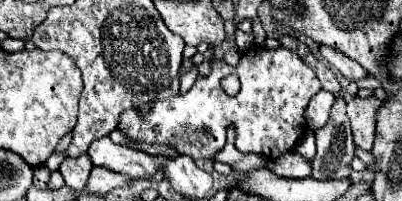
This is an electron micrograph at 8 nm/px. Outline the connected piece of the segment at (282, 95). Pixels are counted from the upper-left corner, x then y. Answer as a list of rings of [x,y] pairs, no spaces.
[[[254,46],[242,54],[236,64],[236,74],[242,88],[236,96],[226,96],[220,82],[234,66],[224,60],[212,60],[212,74],[208,78],[198,78],[190,92],[176,94],[166,100],[158,100],[150,114],[142,116],[136,108],[126,110],[120,118],[120,130],[132,140],[168,144],[180,154],[188,154],[194,160],[212,158],[224,144],[228,126],[236,130],[236,148],[240,152],[262,154],[264,158],[282,156],[296,148],[298,138],[306,130],[306,106],[314,94],[320,92],[320,80],[314,70],[294,54],[294,50],[278,48],[264,50]]]

